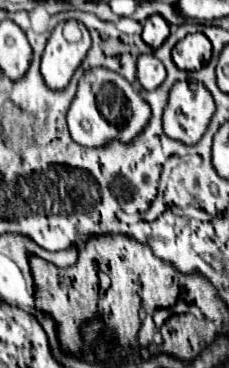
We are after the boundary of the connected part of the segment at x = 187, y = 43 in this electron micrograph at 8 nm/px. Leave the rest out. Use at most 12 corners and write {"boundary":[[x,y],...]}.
{"boundary":[[203,33],[187,35],[173,47],[179,69],[197,71],[211,59]]}

